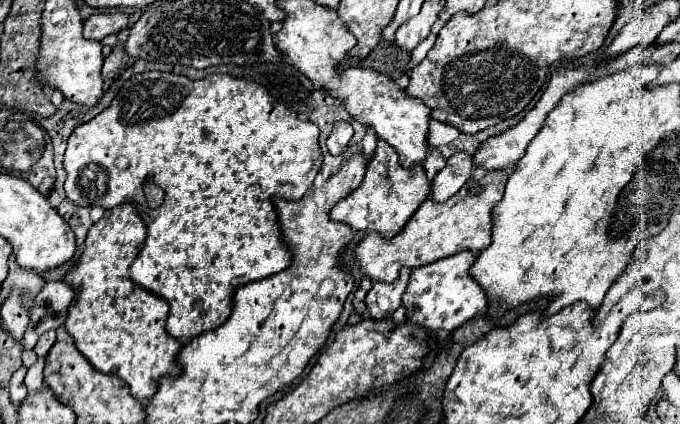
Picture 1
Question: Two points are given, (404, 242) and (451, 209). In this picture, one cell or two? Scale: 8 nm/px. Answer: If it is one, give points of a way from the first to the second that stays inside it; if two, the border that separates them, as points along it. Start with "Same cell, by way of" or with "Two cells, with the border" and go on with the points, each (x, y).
Same cell, by way of (427, 226)

